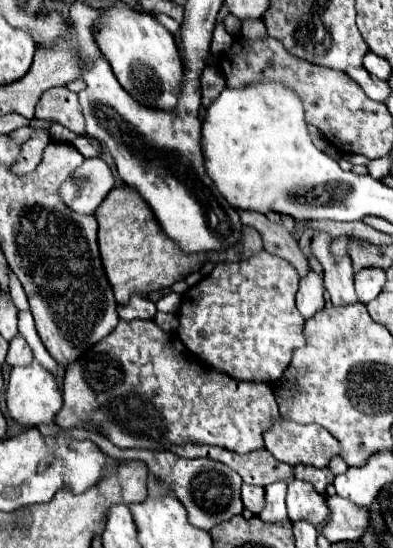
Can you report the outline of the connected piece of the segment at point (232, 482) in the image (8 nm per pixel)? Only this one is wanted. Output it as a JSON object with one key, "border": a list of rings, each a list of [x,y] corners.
{"border":[[[83,428],[65,430],[66,434],[77,440],[90,439],[104,453],[109,453],[115,459],[145,461],[149,467],[149,473],[157,477],[159,483],[167,491],[171,491],[181,505],[187,509],[187,519],[193,527],[199,527],[203,531],[211,531],[215,525],[229,521],[235,515],[241,515],[243,503],[241,503],[241,477],[229,469],[227,465],[213,461],[213,459],[183,459],[177,457],[171,451],[147,451],[147,449],[119,449],[107,441],[106,437],[92,433]]]}

